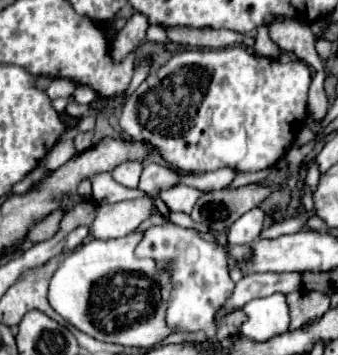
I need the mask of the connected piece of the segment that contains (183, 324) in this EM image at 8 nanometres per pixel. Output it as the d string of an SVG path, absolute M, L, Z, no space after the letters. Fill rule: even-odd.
M174 223L162 227L150 227L146 237L140 241L136 249L138 257L152 257L162 267L170 261L172 277L178 283L174 289L174 297L166 315L166 321L176 331L208 331L214 327L214 313L222 301L232 293L234 283L228 275L228 259L224 247L216 243L208 243L198 237L196 229L184 229Z

